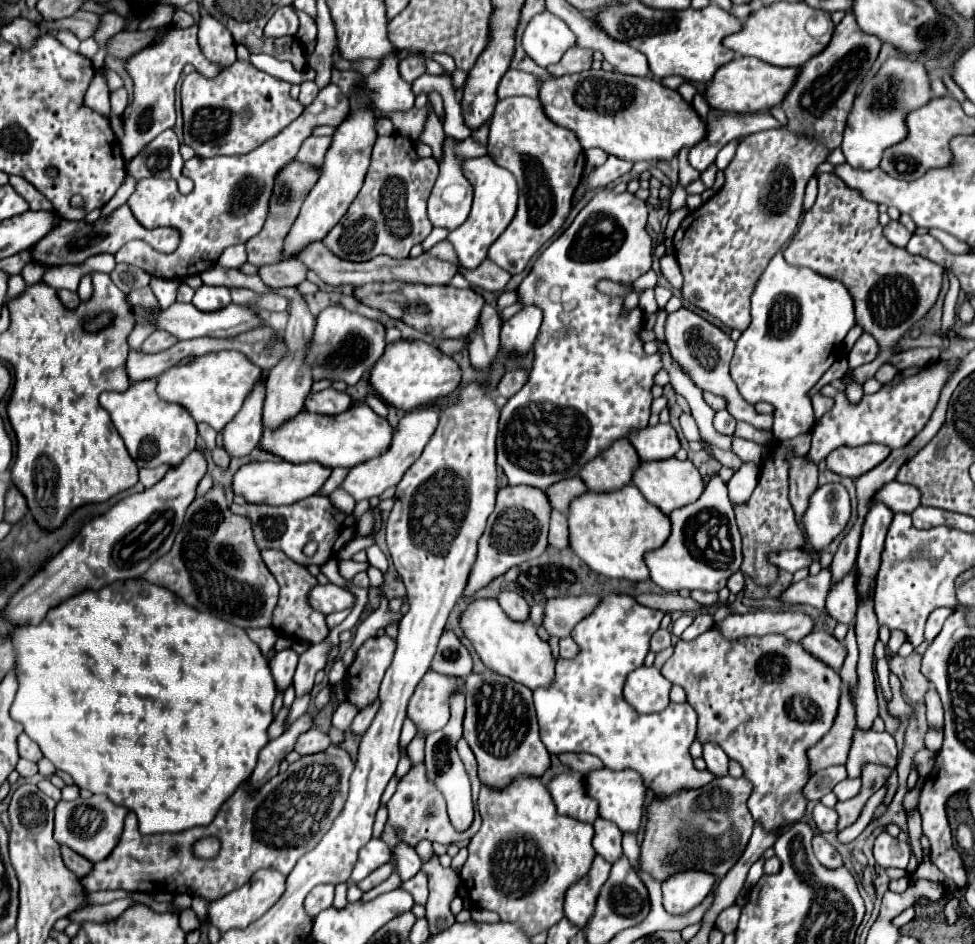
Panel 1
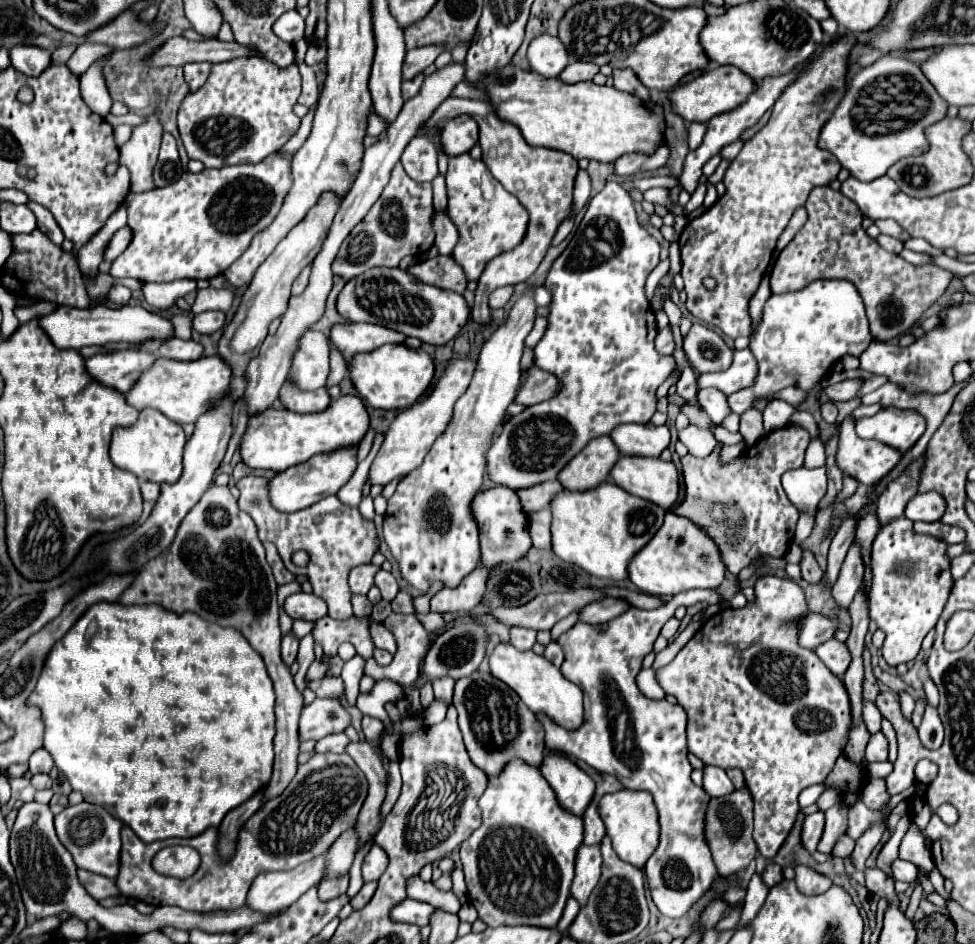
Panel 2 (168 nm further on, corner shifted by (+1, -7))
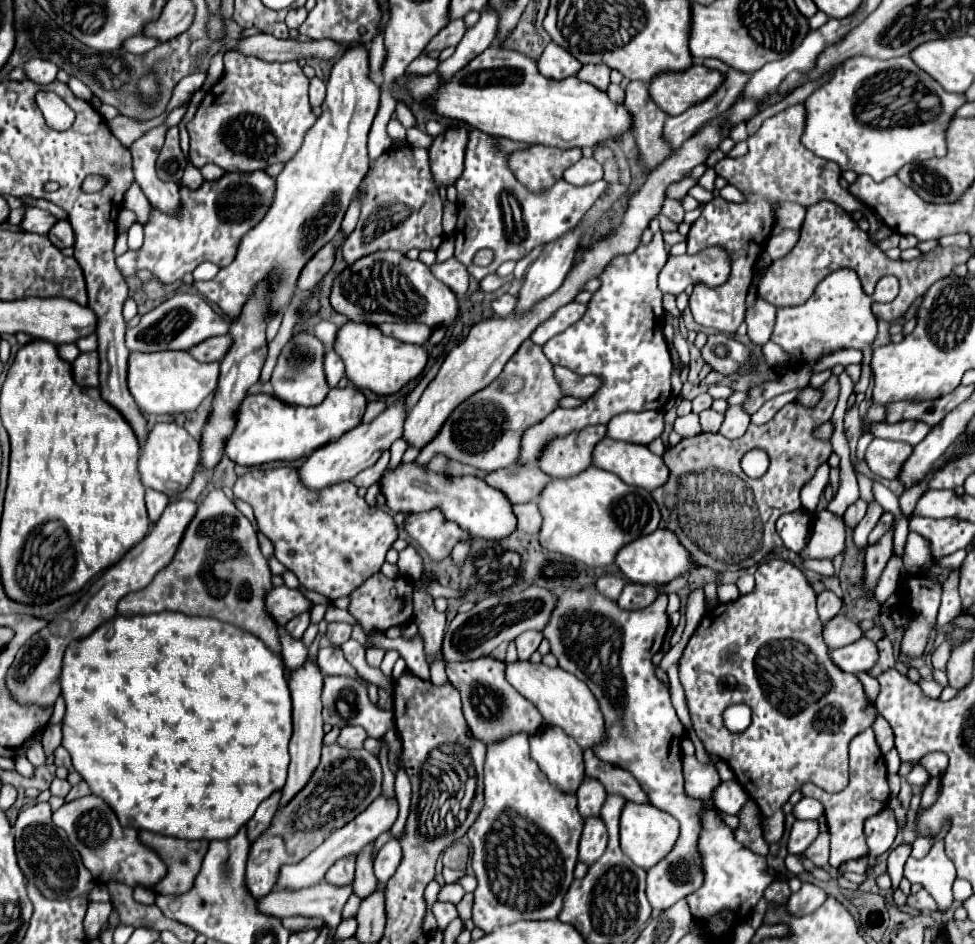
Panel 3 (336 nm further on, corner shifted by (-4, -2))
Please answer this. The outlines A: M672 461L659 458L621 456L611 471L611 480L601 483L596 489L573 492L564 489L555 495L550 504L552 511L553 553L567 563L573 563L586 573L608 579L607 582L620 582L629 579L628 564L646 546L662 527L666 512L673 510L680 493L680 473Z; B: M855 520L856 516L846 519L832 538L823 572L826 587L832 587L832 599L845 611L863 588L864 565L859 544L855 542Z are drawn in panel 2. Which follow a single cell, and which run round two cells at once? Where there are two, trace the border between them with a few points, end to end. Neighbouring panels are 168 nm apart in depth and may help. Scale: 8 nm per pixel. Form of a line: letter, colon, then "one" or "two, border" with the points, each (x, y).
A: two, border (610, 480), (631, 494), (654, 502), (666, 511)
B: two, border (854, 541), (849, 546), (841, 562), (832, 587)

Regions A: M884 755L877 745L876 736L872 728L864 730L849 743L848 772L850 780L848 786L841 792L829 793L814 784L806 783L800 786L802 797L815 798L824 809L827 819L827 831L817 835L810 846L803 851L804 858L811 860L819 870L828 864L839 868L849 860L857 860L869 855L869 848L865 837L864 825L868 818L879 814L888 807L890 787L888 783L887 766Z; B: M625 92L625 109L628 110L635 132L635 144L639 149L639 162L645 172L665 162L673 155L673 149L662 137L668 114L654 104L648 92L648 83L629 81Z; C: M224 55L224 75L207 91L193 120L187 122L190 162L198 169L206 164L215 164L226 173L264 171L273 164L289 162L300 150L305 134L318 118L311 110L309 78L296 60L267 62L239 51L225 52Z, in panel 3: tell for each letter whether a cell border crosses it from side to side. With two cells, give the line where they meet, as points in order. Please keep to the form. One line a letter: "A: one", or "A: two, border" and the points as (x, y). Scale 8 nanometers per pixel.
A: two, border (827, 830), (829, 839), (828, 863)
B: one
C: one

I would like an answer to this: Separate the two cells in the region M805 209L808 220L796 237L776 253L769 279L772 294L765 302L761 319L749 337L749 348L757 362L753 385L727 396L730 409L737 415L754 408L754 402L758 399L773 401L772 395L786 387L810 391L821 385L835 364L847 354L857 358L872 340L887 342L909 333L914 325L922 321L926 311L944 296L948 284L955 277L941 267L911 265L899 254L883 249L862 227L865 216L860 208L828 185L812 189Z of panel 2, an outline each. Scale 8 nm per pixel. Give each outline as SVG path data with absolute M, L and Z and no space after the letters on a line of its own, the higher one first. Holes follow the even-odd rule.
M827 186L812 189L805 203L808 220L796 237L776 253L770 274L772 294L798 291L815 279L842 279L856 286L862 298L873 340L887 342L899 338L920 323L955 275L932 265L914 266L872 239L862 227L860 208L840 191Z
M815 279L798 291L771 294L761 311L758 325L753 328L753 333L749 337L749 348L757 362L757 373L753 385L727 396L728 405L733 413L742 415L750 408L754 408L754 402L758 399L773 401L772 395L786 387L797 387L805 392L810 391L822 384L822 380L833 371L840 359L847 354L859 357L872 340L862 298L856 286L853 286L850 281Z

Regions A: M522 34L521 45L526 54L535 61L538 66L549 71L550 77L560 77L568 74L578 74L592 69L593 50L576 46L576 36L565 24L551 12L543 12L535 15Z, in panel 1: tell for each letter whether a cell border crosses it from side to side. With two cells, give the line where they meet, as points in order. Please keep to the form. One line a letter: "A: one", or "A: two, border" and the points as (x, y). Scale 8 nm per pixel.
A: two, border (575, 46), (573, 45), (555, 63), (545, 68)

